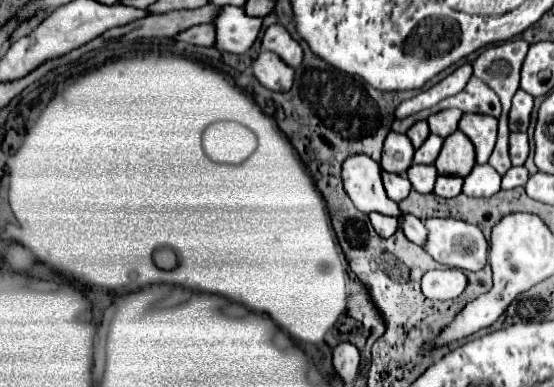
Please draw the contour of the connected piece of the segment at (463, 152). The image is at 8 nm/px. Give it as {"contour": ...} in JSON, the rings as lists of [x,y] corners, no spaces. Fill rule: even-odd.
{"contour":[[[456,130],[444,140],[442,152],[434,162],[438,174],[452,174],[452,176],[462,176],[462,178],[468,176],[474,164],[476,164],[474,146],[468,140],[468,136],[464,136],[460,130]]]}

